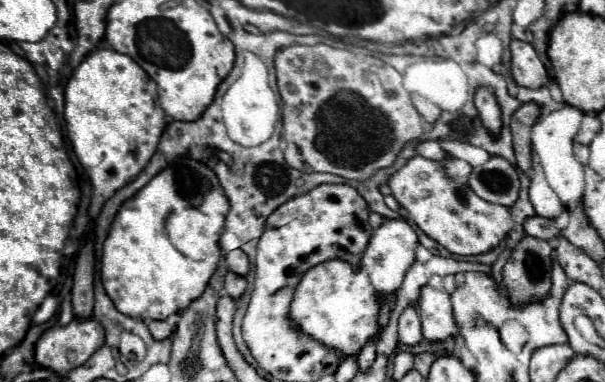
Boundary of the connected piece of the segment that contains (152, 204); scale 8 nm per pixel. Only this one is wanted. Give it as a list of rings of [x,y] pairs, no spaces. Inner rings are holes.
[[[189,156],[179,160],[191,162],[169,164],[159,174],[155,174],[133,198],[121,204],[111,224],[109,236],[103,242],[100,268],[103,286],[117,310],[133,318],[165,320],[173,312],[187,308],[207,288],[207,282],[215,272],[221,256],[219,234],[223,232],[225,216],[229,212],[229,200],[223,192],[223,186],[207,164],[195,162]]]

